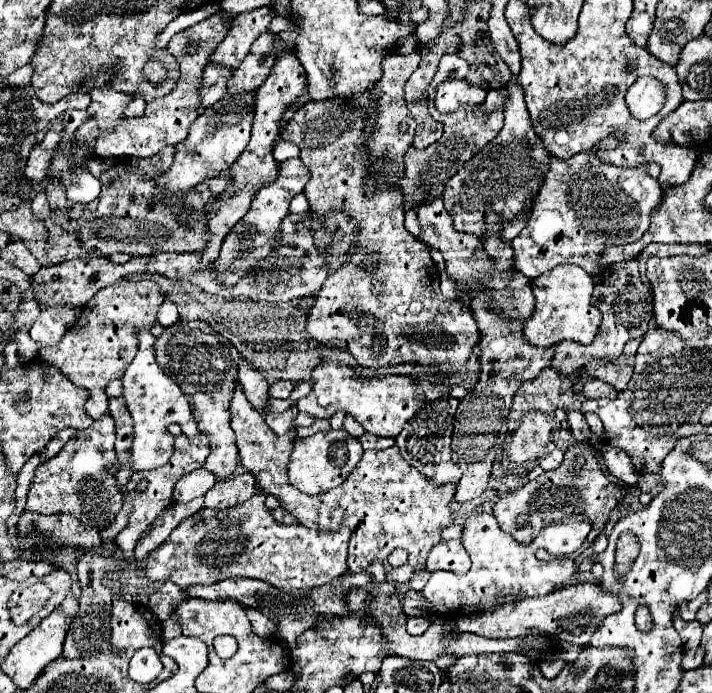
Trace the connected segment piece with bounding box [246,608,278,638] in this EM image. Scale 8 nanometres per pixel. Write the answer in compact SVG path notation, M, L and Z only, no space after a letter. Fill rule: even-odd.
M246 608L246 612L248 612L248 618L250 618L250 622L252 622L254 634L264 638L269 638L272 634L276 634L276 630L278 630L276 622L272 622L272 620L266 618L262 612L252 610L252 608Z

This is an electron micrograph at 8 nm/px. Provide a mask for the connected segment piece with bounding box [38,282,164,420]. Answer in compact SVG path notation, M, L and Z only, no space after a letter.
M120 282L114 288L102 288L100 292L94 294L94 298L82 308L82 318L68 330L68 334L60 340L60 344L56 344L54 348L44 348L40 350L40 358L50 364L56 366L60 372L64 372L64 376L68 380L72 380L76 386L84 386L90 392L90 398L86 402L86 412L88 416L92 416L94 420L100 420L102 416L108 414L108 396L104 394L104 386L110 380L122 378L128 364L134 360L136 352L138 352L138 344L136 344L136 328L152 328L152 324L156 322L156 308L164 302L164 294L160 292L156 282Z

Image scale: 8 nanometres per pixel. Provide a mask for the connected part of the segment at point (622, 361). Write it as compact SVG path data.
M630 340L626 346L624 346L624 352L616 358L616 362L592 362L588 364L588 368L584 368L584 372L580 374L580 380L578 384L582 384L584 380L590 380L590 378L600 378L608 384L612 384L618 392L626 390L630 378L632 378L632 372L634 372L634 356L636 356L636 350L640 346L640 340Z

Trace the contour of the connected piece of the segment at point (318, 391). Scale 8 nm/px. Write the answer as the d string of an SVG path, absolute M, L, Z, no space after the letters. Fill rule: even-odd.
M322 362L312 370L312 390L298 400L298 410L314 418L330 420L336 412L346 412L364 426L368 434L396 438L404 424L420 410L424 400L422 384L410 376L380 376L368 378L354 372L352 366L342 362Z

